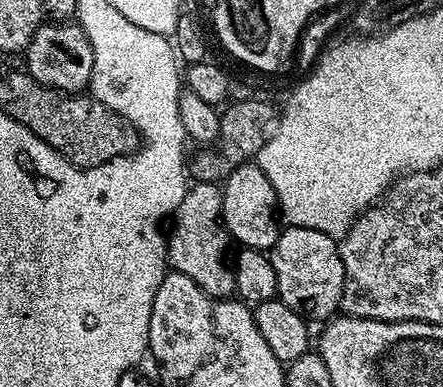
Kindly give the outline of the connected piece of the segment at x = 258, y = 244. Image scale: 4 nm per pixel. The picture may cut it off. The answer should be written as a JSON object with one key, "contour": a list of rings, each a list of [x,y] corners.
{"contour":[[[245,162],[236,167],[223,179],[221,197],[221,221],[225,230],[241,247],[250,247],[256,251],[268,252],[275,245],[279,234],[279,208],[277,194],[267,181],[267,173],[256,162]]]}

